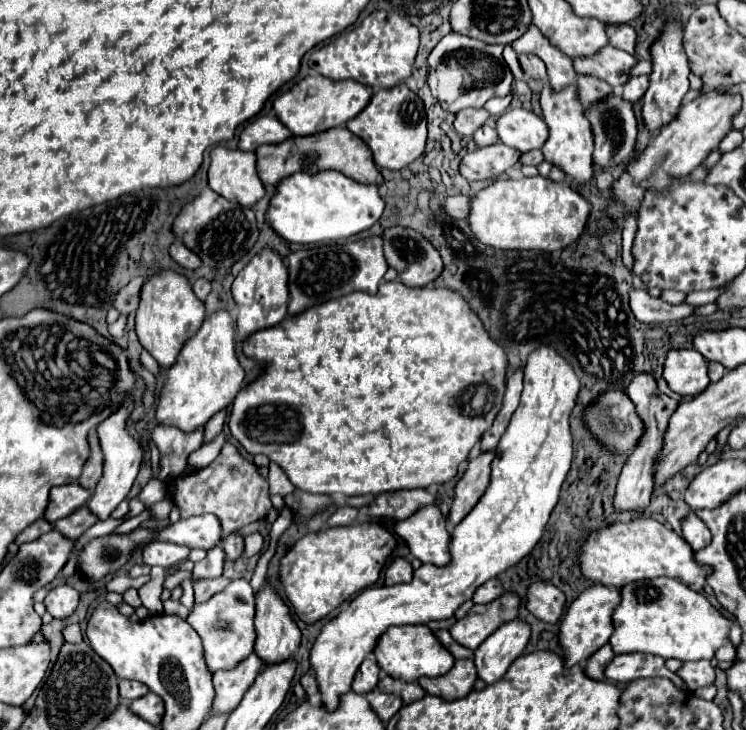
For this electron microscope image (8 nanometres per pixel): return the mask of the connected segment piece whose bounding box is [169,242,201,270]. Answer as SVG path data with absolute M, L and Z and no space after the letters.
M173 242L173 244L171 244L169 254L171 254L171 258L173 258L181 268L195 270L195 268L201 266L199 258L195 258L195 254L191 254L191 250L187 250L185 246L179 246L179 242Z

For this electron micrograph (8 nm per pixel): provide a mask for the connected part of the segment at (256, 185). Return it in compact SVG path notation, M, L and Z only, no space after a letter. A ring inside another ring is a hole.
M217 146L211 150L209 186L223 198L235 200L243 206L253 206L263 198L265 188L257 174L255 152L229 150Z

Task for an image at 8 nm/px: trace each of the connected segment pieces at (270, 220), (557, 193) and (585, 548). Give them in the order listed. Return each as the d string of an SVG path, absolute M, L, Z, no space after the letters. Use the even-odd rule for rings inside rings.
M337 170L317 174L299 172L283 178L271 198L265 222L287 242L309 244L323 240L339 240L371 228L383 214L383 200L373 184L359 184Z
M533 176L521 180L495 180L471 200L469 226L475 236L499 250L563 250L587 226L591 202L567 182Z
M639 518L629 522L615 522L603 530L593 532L581 546L579 562L587 578L605 586L623 588L635 580L667 576L685 582L695 592L701 592L707 584L707 578L711 576L711 566L699 564L693 554L693 548L677 532L665 528L653 518Z

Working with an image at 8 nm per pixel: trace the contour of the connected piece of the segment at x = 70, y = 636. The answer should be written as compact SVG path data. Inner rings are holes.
M71 624L71 626L67 626L67 628L63 630L63 636L65 636L65 640L71 642L71 644L79 644L79 642L83 642L83 634L81 634L79 624Z

